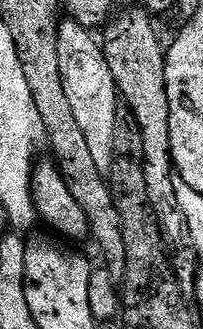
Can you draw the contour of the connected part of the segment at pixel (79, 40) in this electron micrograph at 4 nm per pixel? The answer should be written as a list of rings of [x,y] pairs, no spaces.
[[[64,19],[58,28],[57,54],[60,55],[61,80],[68,101],[72,104],[73,114],[84,132],[97,172],[109,180],[113,166],[114,127],[121,102],[113,72],[109,69],[109,62],[105,61],[103,47],[92,36],[94,35],[90,29]]]

